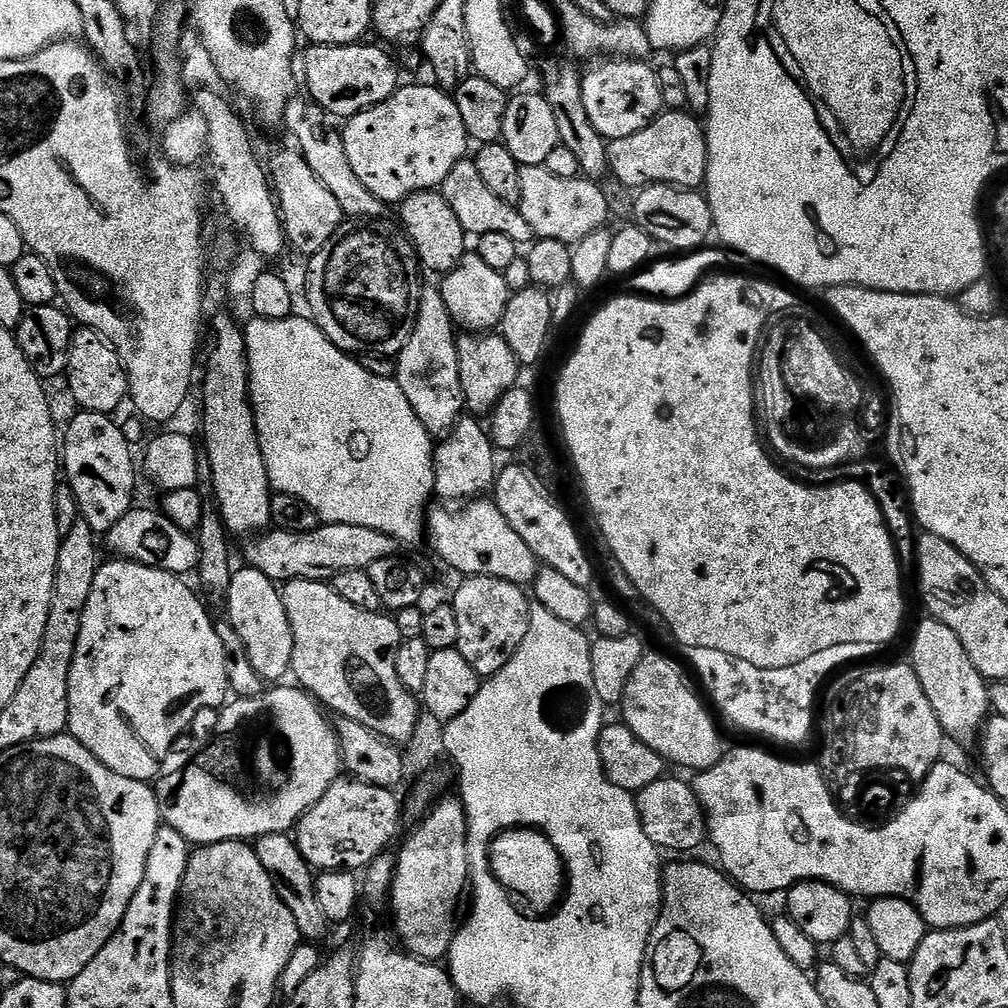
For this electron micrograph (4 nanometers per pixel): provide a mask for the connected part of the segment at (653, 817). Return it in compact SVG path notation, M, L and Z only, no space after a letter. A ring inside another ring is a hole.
M665 774L658 782L650 782L650 786L646 786L641 792L635 793L635 798L638 818L642 822L642 830L646 830L646 838L650 838L650 842L654 842L654 846L658 850L663 850L665 853L668 851L692 854L695 853L692 852L695 848L700 848L706 844L708 821L704 819L704 811L699 798L696 797L696 789L689 781L687 784L686 781L679 780L672 774Z

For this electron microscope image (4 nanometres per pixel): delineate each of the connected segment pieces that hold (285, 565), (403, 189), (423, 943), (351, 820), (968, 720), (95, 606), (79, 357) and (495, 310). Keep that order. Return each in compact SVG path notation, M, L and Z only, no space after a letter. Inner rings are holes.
M325 524L306 534L290 534L279 530L268 530L257 535L253 544L244 548L243 563L249 568L262 570L266 578L277 582L290 580L335 581L337 576L350 570L367 570L387 556L395 556L398 542L380 530L370 530L370 526L350 526L349 524Z
M431 83L407 84L397 88L386 102L351 117L342 128L350 167L362 186L385 206L399 205L415 192L439 189L446 182L446 174L469 155L468 131L455 99Z
M444 798L433 804L417 824L404 849L398 852L390 909L396 915L395 935L404 951L419 960L440 962L447 957L456 936L456 911L470 884L468 819L459 799Z
M355 778L335 780L318 802L296 823L294 839L302 858L314 870L363 870L385 855L400 832L402 800L390 788L363 784ZM336 840L336 848L328 848Z
M924 618L917 626L916 637L912 640L910 663L916 672L918 682L922 682L922 690L926 690L926 698L930 698L930 706L934 706L934 714L938 714L938 722L945 737L949 741L975 741L990 716L990 684L976 669L974 662L970 662L970 654L962 650L958 634L954 634L954 630L950 630L937 620Z
M108 558L101 563L98 574L94 578L94 590L90 590L90 602L86 602L86 610L82 614L82 630L78 634L74 662L70 666L67 731L82 746L86 746L86 750L90 750L90 754L94 754L98 762L114 770L114 774L122 774L122 778L134 778L145 782L155 781L155 776L160 772L160 763L167 758L168 751L176 744L176 739L195 722L196 715L206 711L207 708L219 709L230 696L222 638L218 638L213 617L208 617L208 612L204 609L205 601L199 595L196 597L184 583L185 581L175 576L173 572L151 568L145 564L136 564L132 560Z
M83 326L77 327L72 333L72 345L70 346L70 354L68 355L68 370L66 373L66 381L68 380L68 388L72 391L72 396L76 399L76 408L86 412L106 412L115 413L115 408L120 403L129 399L128 395L128 378L127 370L124 369L116 349L112 347L111 342L106 338L99 336L92 328Z
M466 254L454 270L443 273L439 280L442 302L446 302L446 310L450 310L450 318L457 329L468 334L488 334L499 329L510 295L503 272L486 266L480 256Z

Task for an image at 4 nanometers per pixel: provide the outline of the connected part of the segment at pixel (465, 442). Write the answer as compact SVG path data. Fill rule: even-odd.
M471 414L461 416L460 421L452 427L451 432L435 445L434 463L436 466L436 491L441 501L460 500L471 502L493 491L496 482L498 463L497 449L492 446L491 435L479 419Z

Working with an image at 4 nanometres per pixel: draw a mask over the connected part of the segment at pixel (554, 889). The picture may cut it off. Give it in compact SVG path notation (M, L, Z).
M508 824L508 828L500 828L492 840L488 840L488 868L492 868L492 876L496 876L496 868L504 868L504 860L516 860L516 856L536 856L532 864L560 864L560 880L548 880L548 872L544 872L544 880L528 880L528 900L516 900L512 904L513 911L520 912L520 919L540 920L540 916L556 916L556 912L564 912L564 904L568 904L568 888L572 888L572 868L568 868L568 856L560 852L560 844L548 836L548 828L540 828L540 824Z

